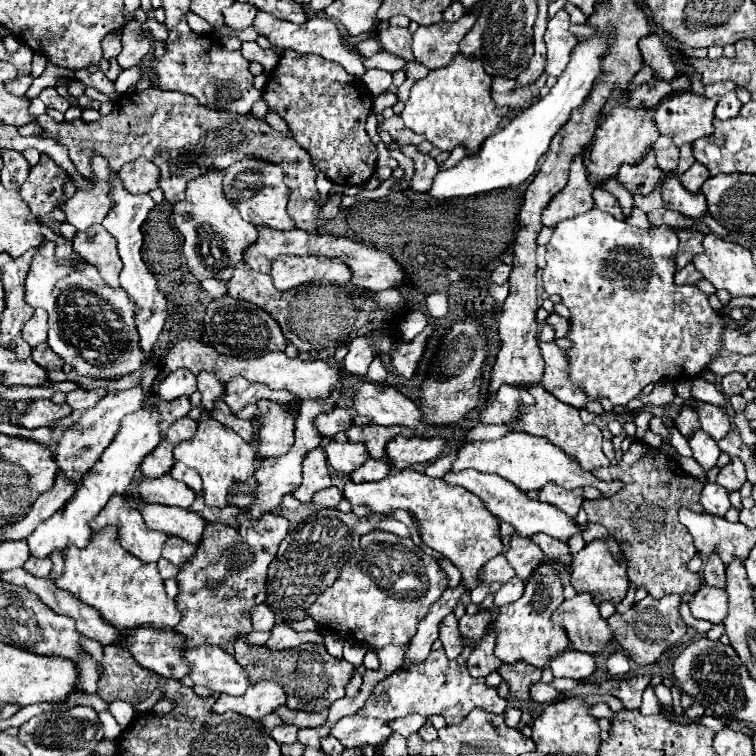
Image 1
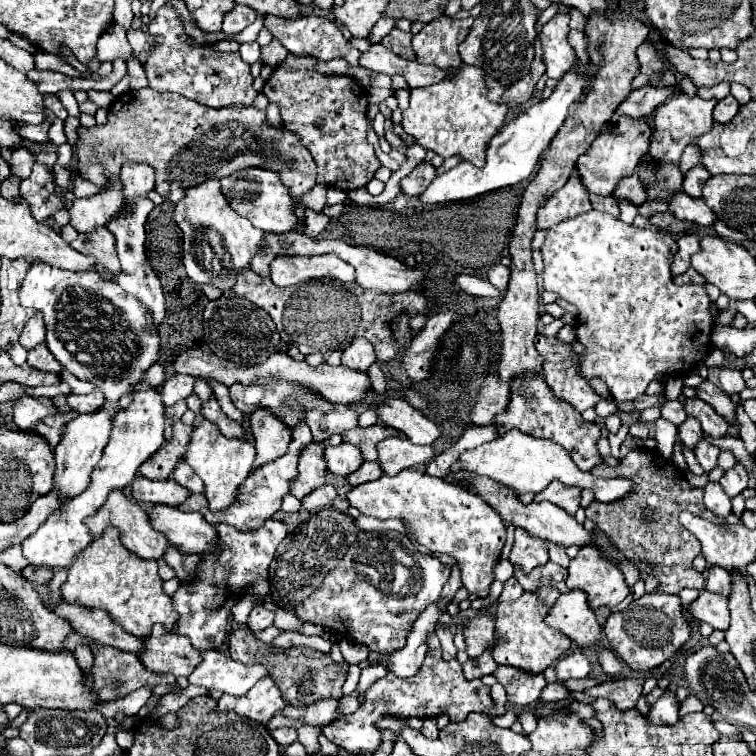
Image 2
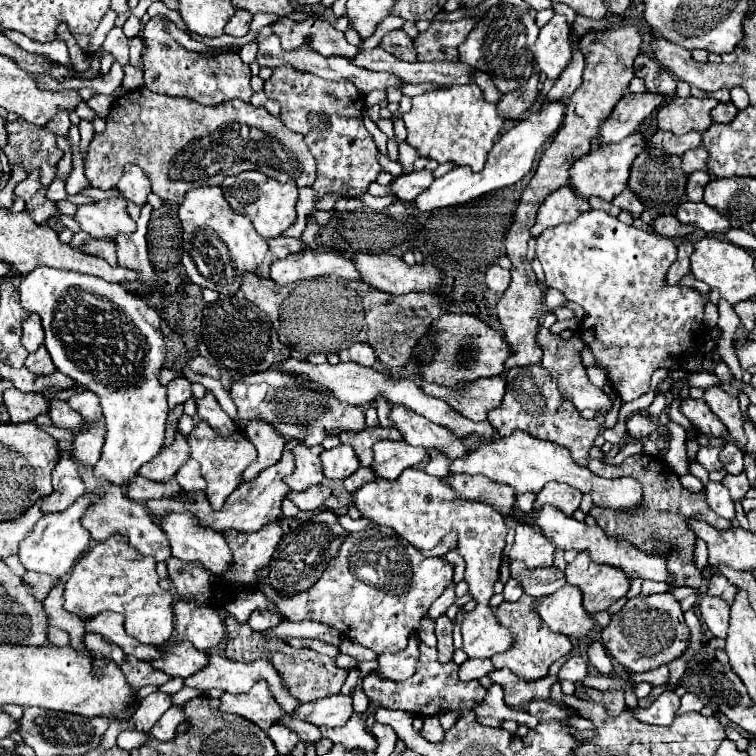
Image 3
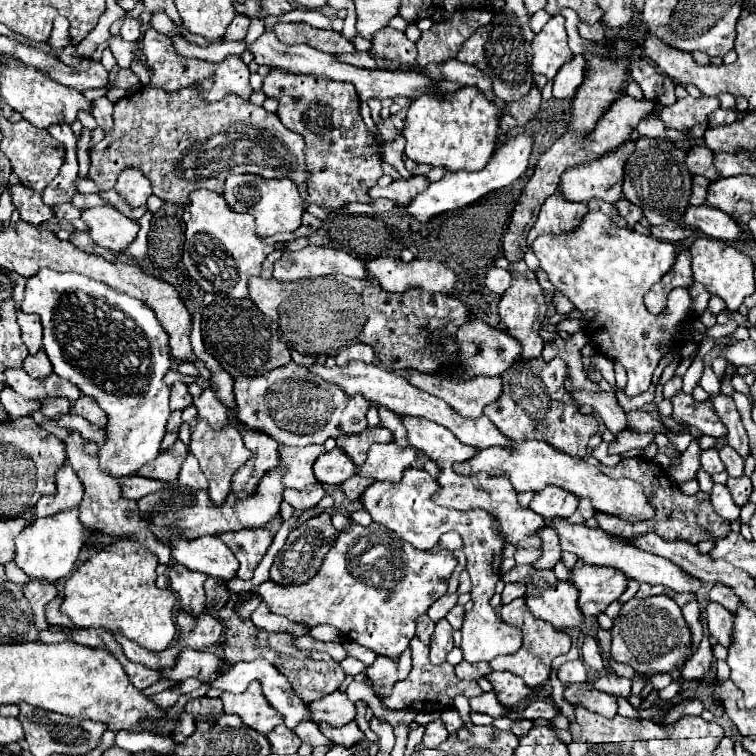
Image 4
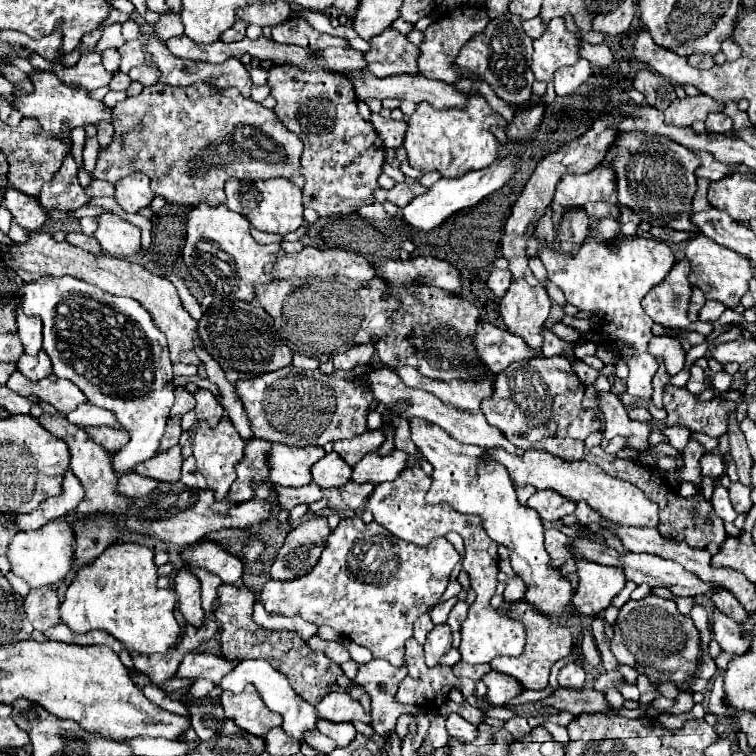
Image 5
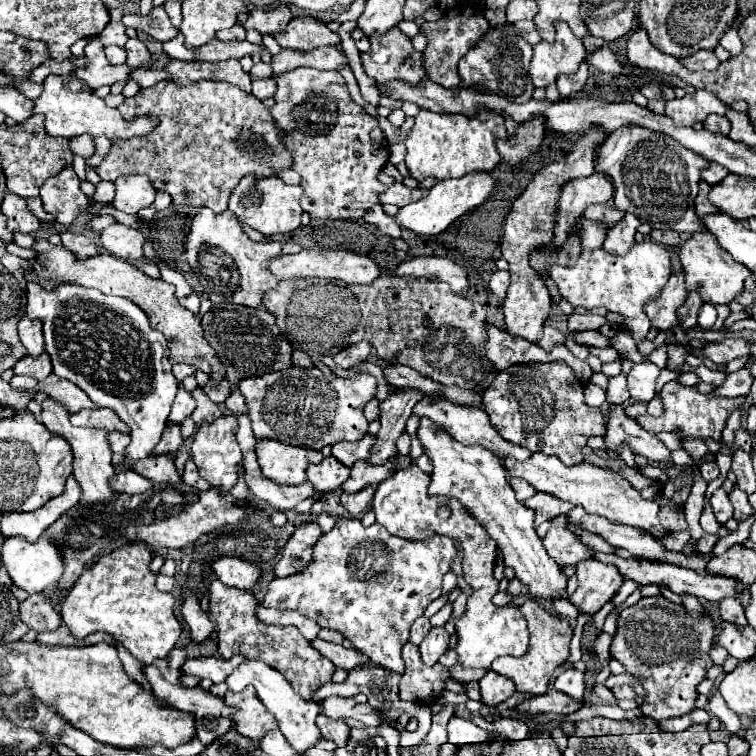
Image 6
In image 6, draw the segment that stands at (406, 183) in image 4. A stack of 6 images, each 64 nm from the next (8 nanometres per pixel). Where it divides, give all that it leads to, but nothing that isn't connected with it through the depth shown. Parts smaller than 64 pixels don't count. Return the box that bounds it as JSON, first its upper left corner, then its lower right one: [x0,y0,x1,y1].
[380,182,426,208]

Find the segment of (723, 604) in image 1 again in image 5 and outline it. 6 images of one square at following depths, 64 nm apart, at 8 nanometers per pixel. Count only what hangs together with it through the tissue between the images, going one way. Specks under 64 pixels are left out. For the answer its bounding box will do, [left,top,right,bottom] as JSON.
[712,608,748,654]

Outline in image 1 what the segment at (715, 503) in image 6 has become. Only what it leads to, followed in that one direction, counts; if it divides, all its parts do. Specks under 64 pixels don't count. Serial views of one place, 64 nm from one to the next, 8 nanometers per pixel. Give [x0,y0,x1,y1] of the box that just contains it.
[700,484,730,516]

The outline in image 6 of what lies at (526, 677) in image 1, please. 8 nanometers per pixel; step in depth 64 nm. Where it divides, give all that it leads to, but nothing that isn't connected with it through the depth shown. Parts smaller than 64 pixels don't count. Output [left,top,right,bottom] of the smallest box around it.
[480,670,514,706]

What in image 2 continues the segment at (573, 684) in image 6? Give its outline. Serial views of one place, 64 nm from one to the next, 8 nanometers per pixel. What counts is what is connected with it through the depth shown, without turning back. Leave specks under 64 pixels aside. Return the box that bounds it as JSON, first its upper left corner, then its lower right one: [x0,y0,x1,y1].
[556,652,590,680]

